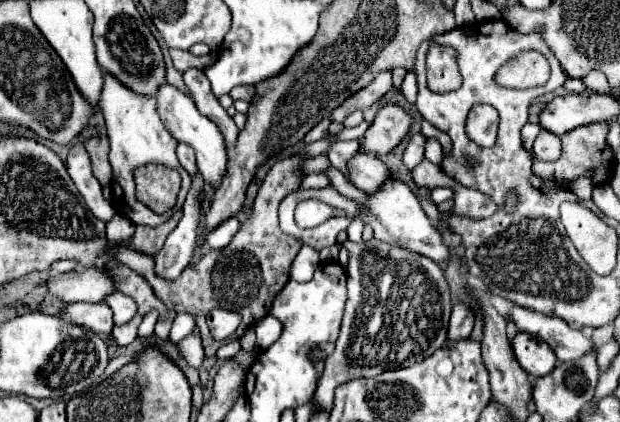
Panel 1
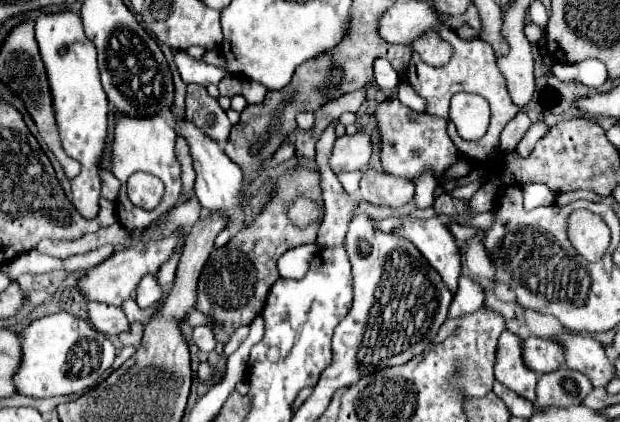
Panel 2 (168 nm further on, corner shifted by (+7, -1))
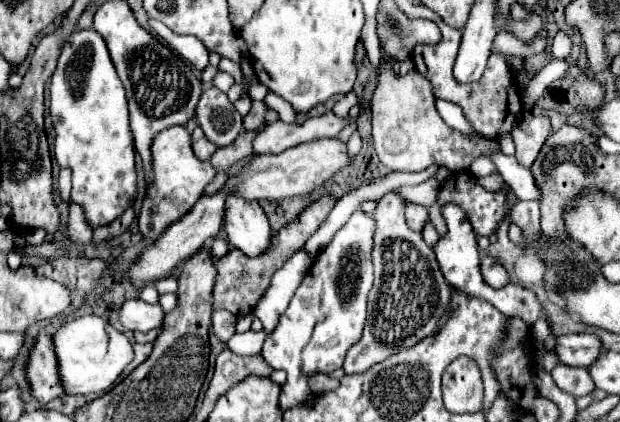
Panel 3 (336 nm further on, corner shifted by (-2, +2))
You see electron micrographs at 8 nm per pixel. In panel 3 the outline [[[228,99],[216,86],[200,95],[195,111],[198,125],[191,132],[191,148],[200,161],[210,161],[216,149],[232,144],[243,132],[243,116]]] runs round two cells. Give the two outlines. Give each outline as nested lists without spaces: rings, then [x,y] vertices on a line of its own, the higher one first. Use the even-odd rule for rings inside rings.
[[[216,86],[203,89],[195,111],[204,135],[219,148],[232,144],[243,132],[243,116],[228,99]]]
[[[199,124],[196,125],[196,129],[191,132],[191,148],[198,160],[210,161],[219,146],[216,146],[213,142],[210,142]]]

